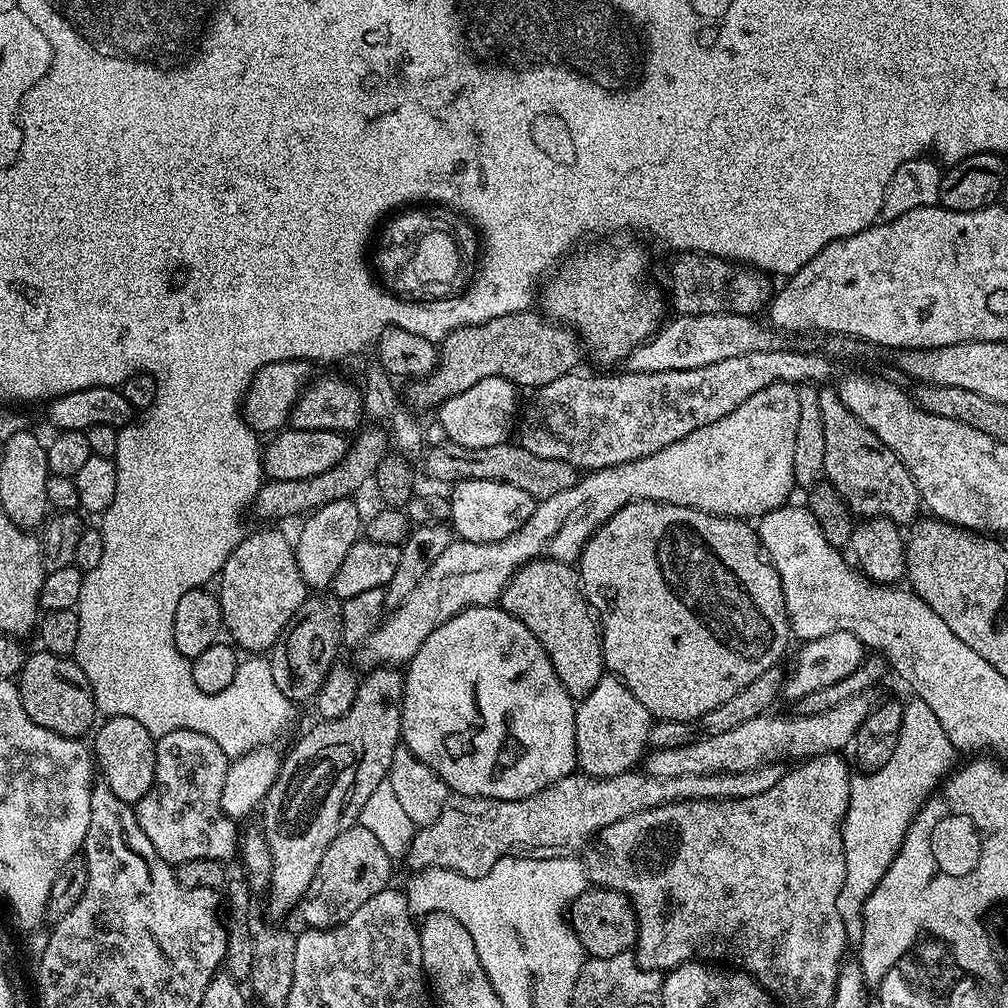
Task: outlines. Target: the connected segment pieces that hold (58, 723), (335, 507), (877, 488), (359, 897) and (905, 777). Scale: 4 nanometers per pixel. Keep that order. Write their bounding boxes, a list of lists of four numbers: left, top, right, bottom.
[[18,650,98,738],[294,499,362,590],[819,387,922,526],[298,826,394,928],[838,698,958,946]]

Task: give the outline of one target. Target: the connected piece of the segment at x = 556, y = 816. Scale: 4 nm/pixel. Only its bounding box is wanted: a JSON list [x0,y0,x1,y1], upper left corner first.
[406,762,785,876]

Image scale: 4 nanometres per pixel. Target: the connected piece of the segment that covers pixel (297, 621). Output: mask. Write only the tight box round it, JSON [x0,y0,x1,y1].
[270,594,342,702]

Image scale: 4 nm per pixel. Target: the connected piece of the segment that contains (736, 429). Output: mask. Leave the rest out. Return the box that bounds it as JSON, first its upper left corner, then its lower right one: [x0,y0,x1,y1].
[362,384,798,666]

